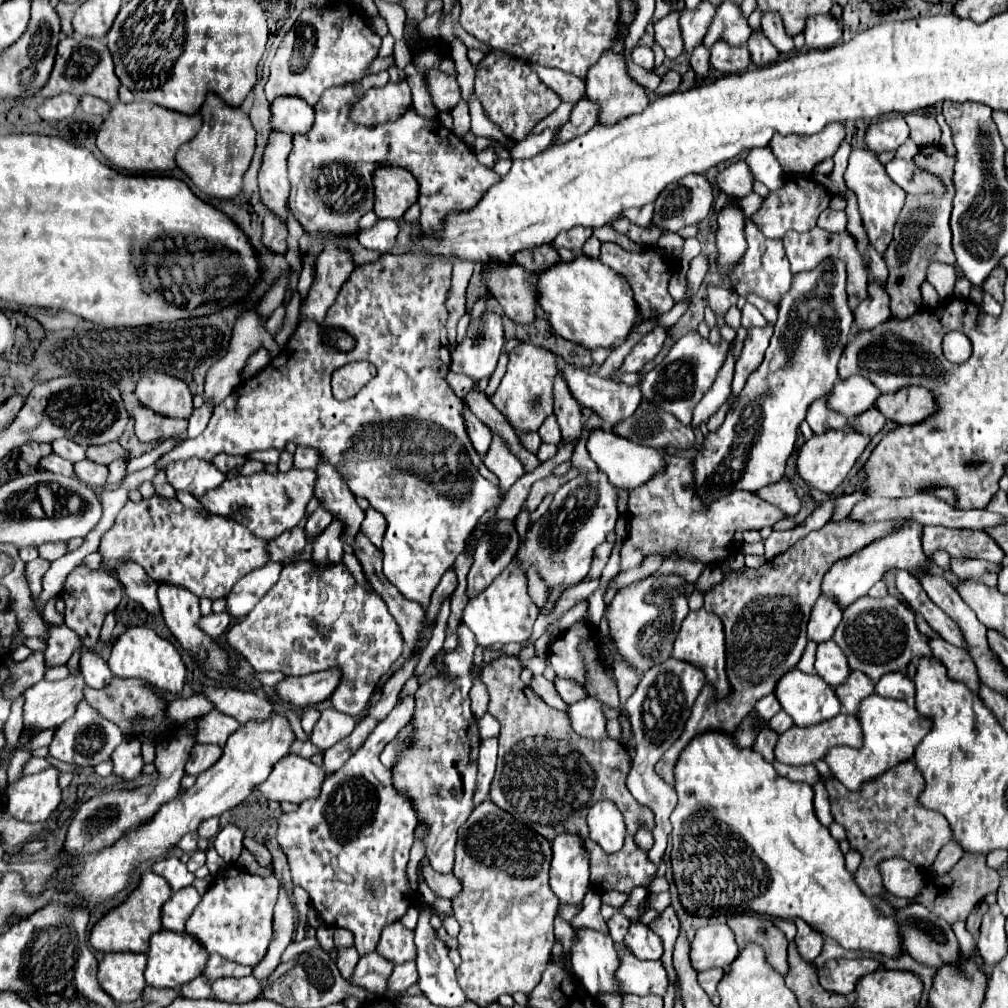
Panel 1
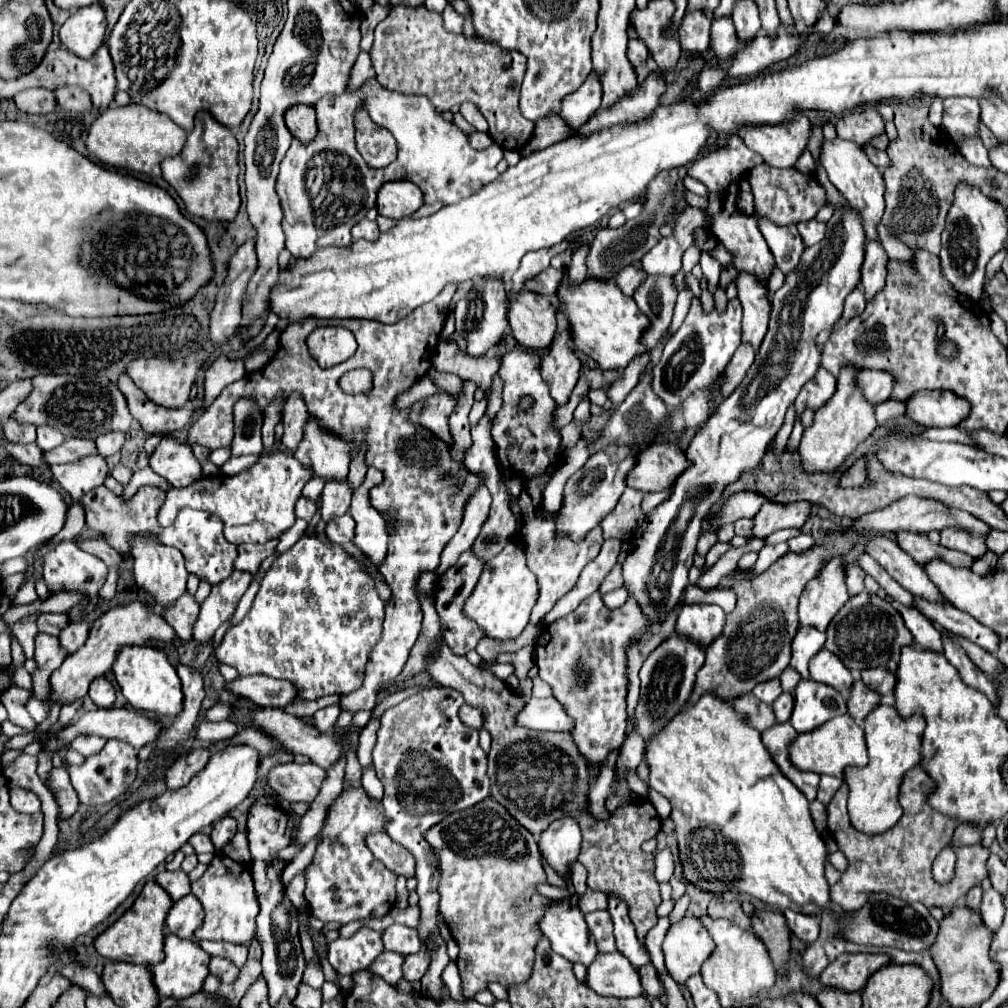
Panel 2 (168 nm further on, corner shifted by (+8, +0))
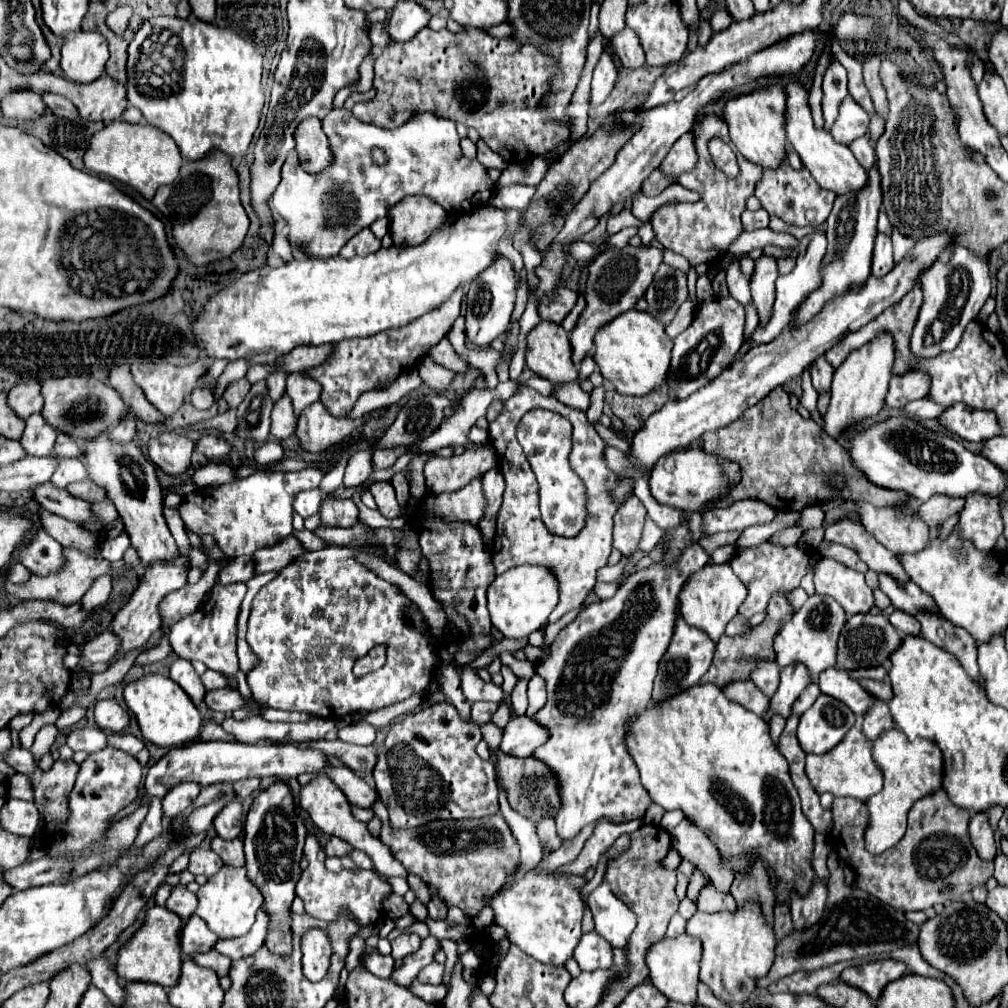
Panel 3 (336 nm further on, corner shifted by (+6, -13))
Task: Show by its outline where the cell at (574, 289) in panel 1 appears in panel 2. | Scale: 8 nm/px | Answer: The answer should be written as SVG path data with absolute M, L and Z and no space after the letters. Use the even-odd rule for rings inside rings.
M595 278L585 280L579 286L569 286L567 282L563 282L557 298L561 302L559 310L567 316L569 324L571 324L571 334L573 334L575 348L581 350L583 354L587 354L589 358L593 358L599 364L599 368L603 368L603 370L625 370L635 356L641 356L649 350L641 342L641 338L643 338L643 332L651 326L651 320L637 308L637 304L631 296L625 296L619 290L619 286L615 282L599 282Z

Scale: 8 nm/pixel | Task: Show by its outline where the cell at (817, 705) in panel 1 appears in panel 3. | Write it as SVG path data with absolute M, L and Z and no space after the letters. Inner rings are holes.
M819 695L817 701L801 715L797 727L797 739L805 753L823 755L833 749L855 723L853 711L845 703Z

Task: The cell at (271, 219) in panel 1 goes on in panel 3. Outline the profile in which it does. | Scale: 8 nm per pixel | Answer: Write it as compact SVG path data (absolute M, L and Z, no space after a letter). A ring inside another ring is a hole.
M197 359L185 367L169 363L141 363L131 365L131 373L147 401L165 417L171 417L185 403L185 397L191 395L191 391L203 381L207 367L205 359Z

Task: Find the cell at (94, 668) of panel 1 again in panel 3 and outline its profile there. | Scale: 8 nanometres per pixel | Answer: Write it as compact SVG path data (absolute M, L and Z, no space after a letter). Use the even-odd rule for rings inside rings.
M115 699L97 701L93 717L95 717L95 723L101 725L101 729L113 731L113 733L123 731L127 727L127 723L129 723L127 711Z

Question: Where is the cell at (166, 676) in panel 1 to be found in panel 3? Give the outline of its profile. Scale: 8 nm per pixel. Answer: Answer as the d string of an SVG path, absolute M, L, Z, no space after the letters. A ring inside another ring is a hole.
M159 673L145 675L125 687L123 699L125 705L135 713L143 737L159 747L185 745L199 735L201 715L197 707L191 703L189 695L169 677L163 677Z

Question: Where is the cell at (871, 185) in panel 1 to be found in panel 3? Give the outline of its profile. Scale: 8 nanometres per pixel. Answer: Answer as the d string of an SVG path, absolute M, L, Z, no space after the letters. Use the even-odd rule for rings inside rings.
M797 83L787 87L787 113L785 115L787 115L787 125L785 125L787 141L799 153L805 169L809 169L809 173L821 187L833 191L835 195L843 195L849 191L861 191L861 187L865 187L865 183L869 181L867 171L857 163L849 147L843 147L841 143L837 143L823 129L815 129L813 119L811 119L811 109L807 105L807 91Z

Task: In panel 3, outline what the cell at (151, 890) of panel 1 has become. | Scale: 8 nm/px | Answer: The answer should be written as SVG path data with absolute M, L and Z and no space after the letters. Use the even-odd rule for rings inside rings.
M153 905L147 909L145 923L137 929L137 933L117 951L115 971L125 981L149 981L157 983L165 989L173 987L181 973L181 947L179 947L179 925L183 921L173 915L167 907Z

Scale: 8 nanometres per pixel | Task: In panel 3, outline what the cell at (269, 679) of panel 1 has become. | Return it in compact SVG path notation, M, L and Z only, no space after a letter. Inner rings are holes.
M207 669L207 671L201 675L201 679L203 679L203 685L205 685L207 691L221 689L221 687L227 687L227 685L229 685L229 683L225 681L225 675L215 673L215 671L211 671L211 669Z

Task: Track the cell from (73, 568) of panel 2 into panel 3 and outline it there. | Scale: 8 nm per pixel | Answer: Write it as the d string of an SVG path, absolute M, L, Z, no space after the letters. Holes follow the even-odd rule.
M39 529L33 541L19 549L19 561L35 575L49 575L63 569L65 555L63 547L53 537Z

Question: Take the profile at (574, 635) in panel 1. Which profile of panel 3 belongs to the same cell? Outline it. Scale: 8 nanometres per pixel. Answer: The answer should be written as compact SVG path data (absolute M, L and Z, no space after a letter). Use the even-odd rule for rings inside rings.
M695 543L693 547L685 549L685 553L683 553L681 559L677 561L677 565L667 567L667 565L661 565L661 563L653 563L651 567L633 573L633 575L627 579L627 583L621 585L621 587L617 589L617 593L615 593L613 599L607 599L607 601L601 601L601 603L595 603L595 605L583 609L565 629L561 629L559 635L555 637L555 641L551 643L549 653L545 653L543 659L537 663L535 671L545 679L549 699L547 699L545 707L535 715L535 719L551 729L551 739L549 739L545 745L541 745L533 755L535 755L537 759L545 761L545 763L557 773L557 777L559 777L559 785L561 785L561 791L559 791L559 793L561 793L563 809L561 809L559 815L555 817L555 823L557 823L557 835L561 837L561 841L569 841L569 839L577 837L579 831L581 831L587 823L593 823L593 821L597 821L599 817L611 817L613 821L631 821L631 819L635 819L635 817L643 817L643 815L645 815L645 809L649 807L651 799L649 799L647 791L641 787L641 781L639 781L639 775L637 775L637 765L633 763L633 757L629 755L629 749L625 747L625 735L627 735L627 731L629 731L631 719L635 719L641 711L647 709L647 703L649 703L649 697L651 697L653 679L655 679L655 675L657 675L657 663L659 663L659 659L663 657L663 653L665 653L665 649L667 649L667 645L669 645L669 641L671 641L671 635L673 635L677 595L679 595L679 591L681 591L685 579L687 579L693 571L699 571L707 561L709 561L709 559L707 559L705 551Z

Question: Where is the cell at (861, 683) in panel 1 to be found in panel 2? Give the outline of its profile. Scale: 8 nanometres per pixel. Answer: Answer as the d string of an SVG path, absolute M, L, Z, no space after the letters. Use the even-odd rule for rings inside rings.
M857 680L849 692L849 700L847 700L847 708L849 708L849 716L855 722L863 722L865 716L875 710L881 704L881 696L867 688L861 680Z

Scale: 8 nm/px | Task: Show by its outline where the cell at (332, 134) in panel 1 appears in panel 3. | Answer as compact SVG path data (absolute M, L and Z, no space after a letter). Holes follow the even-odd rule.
M345 107L333 109L325 117L325 135L329 137L331 151L335 155L333 165L329 171L323 175L309 175L299 167L299 159L295 153L289 153L289 157L283 163L281 171L281 183L277 185L273 197L271 197L271 207L287 221L289 227L289 243L305 251L309 257L335 257L339 255L341 247L363 227L369 227L375 219L385 217L389 207L393 207L399 199L405 195L425 195L433 199L435 203L441 203L445 211L449 213L467 213L477 207L477 203L491 199L493 195L493 181L487 173L487 167L481 165L477 159L467 159L461 153L459 147L459 135L455 129L455 123L443 117L437 117L433 113L419 113L411 117L407 123L395 129L383 129L377 125L367 125L361 123L359 119L353 117L351 111ZM371 147L383 147L389 163L385 169L377 169L371 163Z

